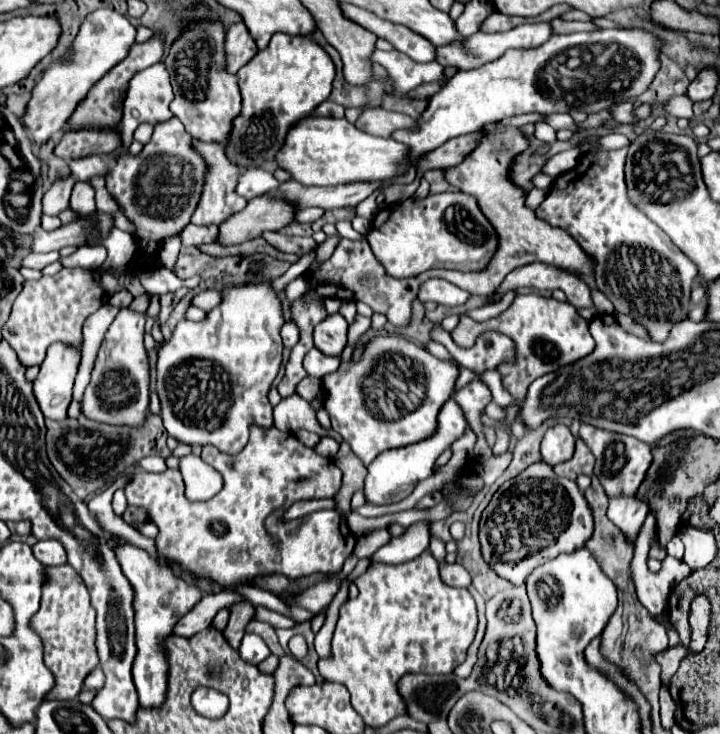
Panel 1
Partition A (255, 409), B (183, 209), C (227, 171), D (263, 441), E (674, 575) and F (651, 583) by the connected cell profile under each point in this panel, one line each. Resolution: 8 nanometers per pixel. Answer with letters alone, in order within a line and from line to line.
A
B
C
D
E F

